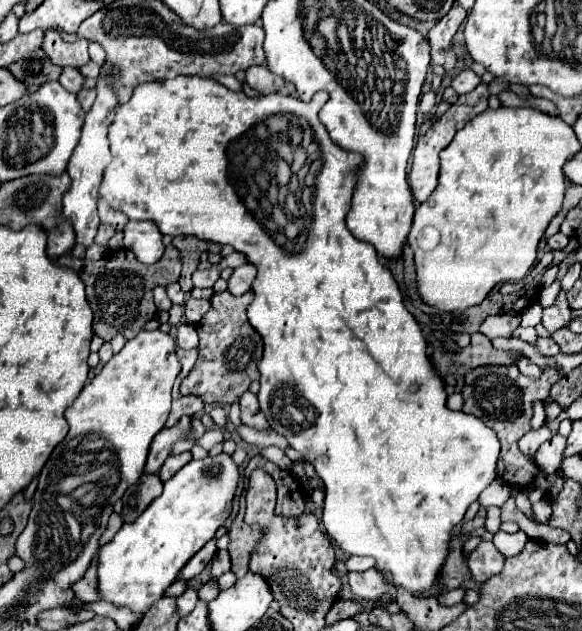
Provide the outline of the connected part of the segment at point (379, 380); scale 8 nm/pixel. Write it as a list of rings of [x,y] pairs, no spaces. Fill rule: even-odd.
[[[176,77],[176,79],[164,79],[164,81],[152,81],[152,83],[136,85],[130,101],[128,101],[128,103],[122,103],[122,105],[116,105],[116,115],[114,115],[114,121],[112,121],[112,125],[110,125],[110,129],[108,129],[112,161],[110,161],[110,165],[104,169],[102,183],[100,183],[100,195],[102,195],[102,199],[106,199],[106,203],[108,203],[110,207],[122,211],[122,213],[128,215],[128,219],[132,219],[132,221],[152,219],[152,221],[156,221],[156,225],[160,227],[160,231],[162,231],[164,235],[166,235],[166,233],[168,233],[168,235],[194,235],[194,237],[198,237],[198,239],[208,239],[208,241],[214,241],[214,243],[220,243],[220,245],[232,245],[236,251],[246,253],[248,261],[256,265],[258,275],[256,275],[254,285],[252,285],[256,297],[254,297],[254,301],[248,305],[248,321],[250,321],[252,327],[262,335],[262,341],[264,341],[264,355],[262,355],[262,359],[260,359],[260,363],[258,363],[258,369],[260,369],[260,375],[262,375],[262,377],[260,377],[258,399],[260,399],[260,407],[262,407],[266,419],[272,421],[272,429],[274,429],[276,433],[280,433],[280,435],[286,437],[286,441],[288,441],[290,447],[294,447],[306,461],[310,461],[310,463],[314,465],[318,477],[320,477],[322,483],[326,485],[326,499],[324,499],[324,517],[322,517],[322,523],[324,523],[324,527],[326,527],[328,537],[334,539],[334,541],[338,543],[338,547],[340,547],[346,555],[368,555],[368,557],[374,557],[374,559],[376,559],[374,569],[382,575],[382,579],[384,579],[384,583],[386,583],[388,587],[402,587],[402,589],[410,591],[412,595],[424,595],[424,593],[436,589],[436,585],[440,583],[440,569],[442,569],[442,563],[444,563],[444,559],[448,557],[448,551],[450,551],[452,529],[462,521],[464,513],[466,513],[468,507],[480,497],[480,493],[496,479],[496,461],[498,461],[498,453],[500,453],[500,441],[498,441],[496,431],[490,429],[480,417],[468,415],[468,413],[464,413],[464,411],[450,411],[450,409],[446,407],[448,393],[446,393],[444,381],[442,381],[442,377],[436,373],[430,357],[426,355],[426,341],[424,341],[424,337],[422,337],[420,325],[418,325],[418,321],[414,319],[414,315],[404,307],[404,301],[402,301],[402,293],[400,293],[400,289],[398,289],[398,283],[394,281],[390,269],[384,267],[384,265],[378,261],[378,255],[376,255],[376,249],[372,247],[372,243],[366,243],[366,241],[356,239],[356,237],[350,233],[350,229],[346,227],[346,215],[348,215],[348,211],[350,211],[350,207],[352,207],[352,191],[354,191],[354,185],[356,185],[354,173],[356,173],[356,169],[360,167],[362,159],[360,159],[360,155],[356,155],[356,153],[348,153],[348,151],[344,151],[344,149],[338,149],[338,147],[332,143],[326,127],[318,121],[318,111],[322,109],[322,105],[324,105],[326,101],[328,101],[328,93],[326,93],[326,91],[316,93],[310,103],[304,103],[304,101],[300,101],[300,99],[296,99],[296,97],[278,95],[278,93],[264,95],[264,99],[250,99],[250,97],[246,97],[244,93],[230,91],[230,89],[226,89],[224,85],[220,85],[218,81],[214,81],[214,79],[204,79],[204,77]],[[272,211],[280,211],[280,227],[272,227],[272,225],[268,223]]]

